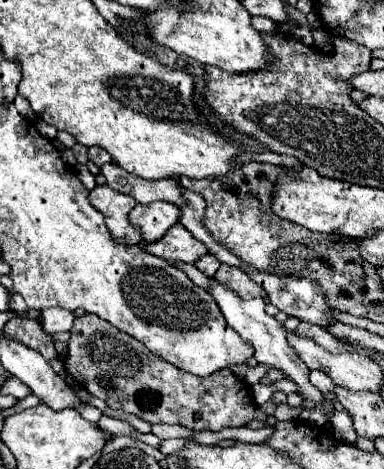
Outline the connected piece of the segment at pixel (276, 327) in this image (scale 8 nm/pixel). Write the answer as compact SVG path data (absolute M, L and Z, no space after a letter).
M211 282L211 296L215 298L215 302L219 304L227 324L239 332L239 336L243 338L243 342L253 346L253 358L257 360L257 364L281 370L285 374L285 378L293 380L297 384L297 394L303 400L309 400L313 404L321 404L323 402L323 394L309 382L309 368L303 364L303 360L295 354L295 350L289 346L287 342L287 334L283 330L283 324L279 320L275 320L275 316L269 316L265 312L265 300L263 298L255 298L255 300L243 300L239 296L235 296L235 292L231 292L229 288L223 288L223 284L219 282Z

